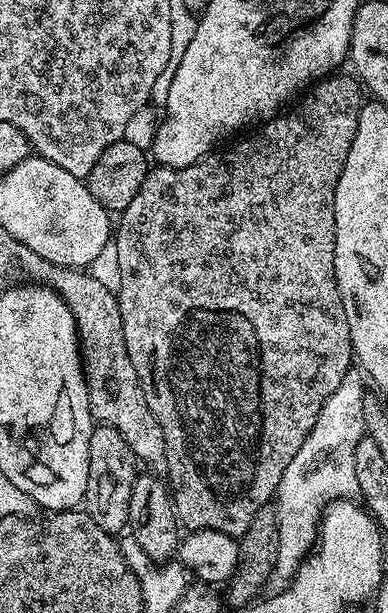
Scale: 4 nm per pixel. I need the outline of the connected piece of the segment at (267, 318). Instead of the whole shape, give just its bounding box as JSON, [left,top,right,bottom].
[115,75,363,535]

